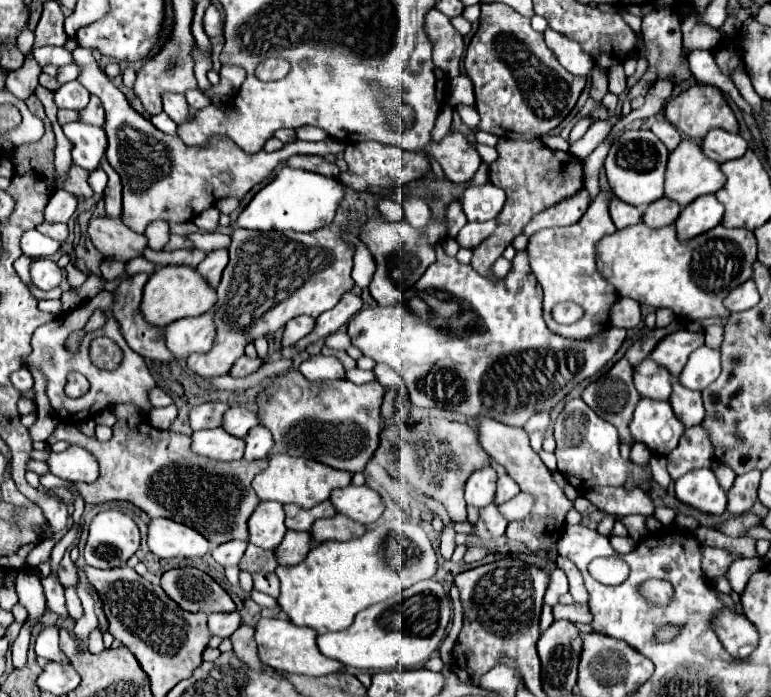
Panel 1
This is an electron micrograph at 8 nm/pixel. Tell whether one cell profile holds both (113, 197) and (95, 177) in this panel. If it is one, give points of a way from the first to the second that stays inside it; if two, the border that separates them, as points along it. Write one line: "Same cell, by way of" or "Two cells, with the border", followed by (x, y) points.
Two cells, with the border (101, 167), (101, 169), (104, 169), (104, 172), (108, 175), (109, 178), (103, 197)

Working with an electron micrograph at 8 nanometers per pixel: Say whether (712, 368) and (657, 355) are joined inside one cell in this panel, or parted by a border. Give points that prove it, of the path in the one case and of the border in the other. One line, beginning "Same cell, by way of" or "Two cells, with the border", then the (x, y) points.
Two cells, with the border (677, 378), (682, 373), (690, 354), (705, 345)

